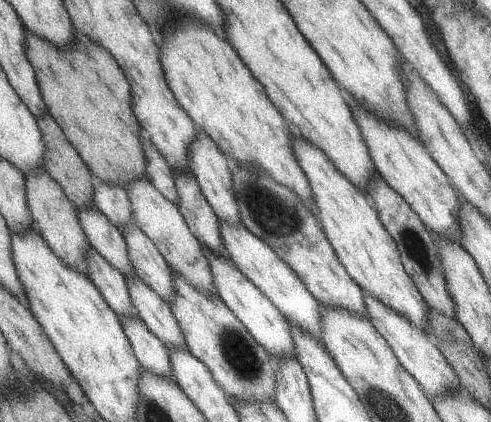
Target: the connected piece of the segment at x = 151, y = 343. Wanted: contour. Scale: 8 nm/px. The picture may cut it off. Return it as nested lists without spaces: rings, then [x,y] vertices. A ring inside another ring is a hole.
[[[137,315],[119,320],[142,370],[156,373],[156,378],[166,377],[175,383],[167,346],[146,328]]]

